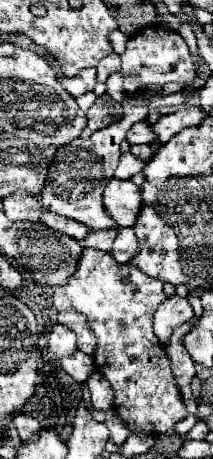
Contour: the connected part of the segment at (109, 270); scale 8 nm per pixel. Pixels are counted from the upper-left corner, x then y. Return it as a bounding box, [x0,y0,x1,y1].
[54,248,188,436]

